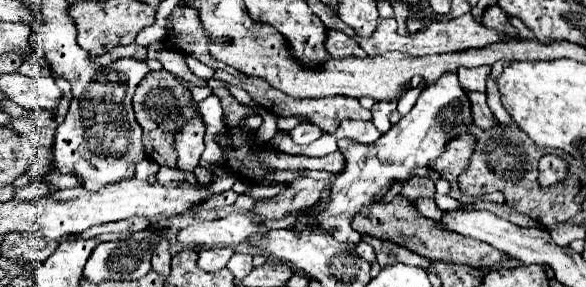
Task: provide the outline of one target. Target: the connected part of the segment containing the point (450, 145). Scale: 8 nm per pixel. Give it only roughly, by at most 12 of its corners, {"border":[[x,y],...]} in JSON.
{"border":[[459,134],[429,168],[451,186],[467,168],[473,136]]}

